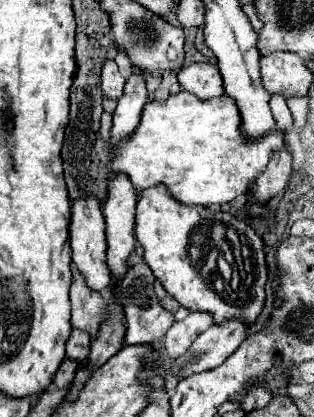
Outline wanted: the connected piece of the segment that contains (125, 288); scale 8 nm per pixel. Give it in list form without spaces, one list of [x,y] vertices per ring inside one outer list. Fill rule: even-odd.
[[[144,262],[132,266],[120,284],[122,302],[124,302],[124,316],[126,316],[126,336],[124,336],[126,344],[154,344],[156,348],[162,348],[162,340],[166,336],[166,330],[174,322],[174,314],[170,314],[166,308],[160,306],[152,284],[154,284],[154,276]]]

